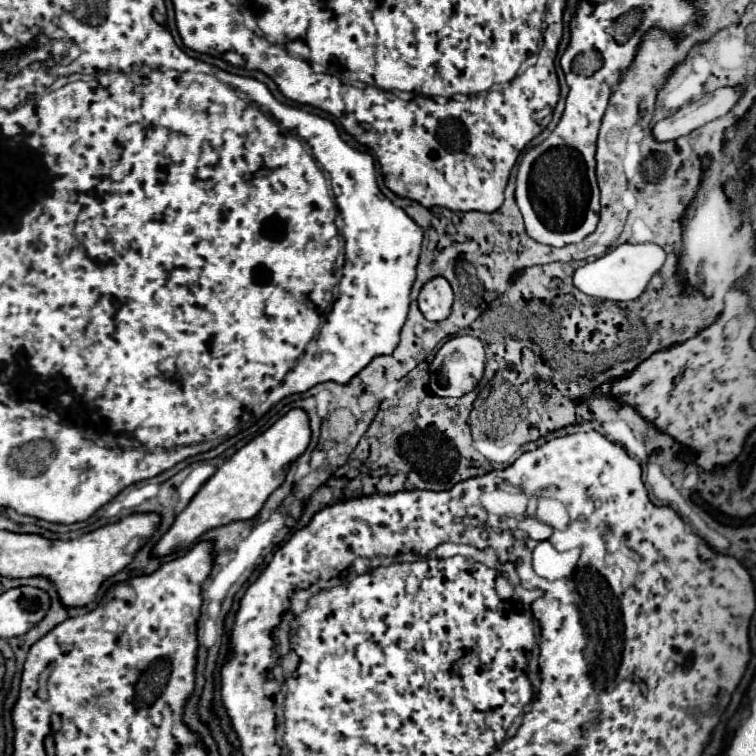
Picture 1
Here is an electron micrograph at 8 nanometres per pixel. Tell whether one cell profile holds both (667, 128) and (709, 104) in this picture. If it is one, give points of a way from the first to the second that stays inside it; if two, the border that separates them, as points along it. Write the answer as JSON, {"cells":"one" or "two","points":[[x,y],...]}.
{"cells":"one","points":[[689,119]]}

